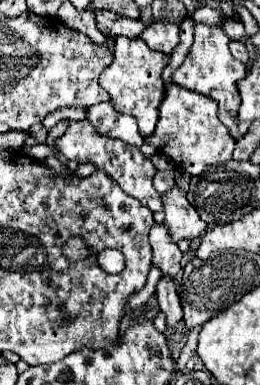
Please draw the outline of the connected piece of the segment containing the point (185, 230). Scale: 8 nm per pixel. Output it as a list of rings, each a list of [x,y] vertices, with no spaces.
[[[171,188],[163,198],[165,204],[165,226],[171,232],[171,240],[193,240],[207,230],[207,222],[199,218],[195,208],[187,202],[185,194],[179,188]]]

